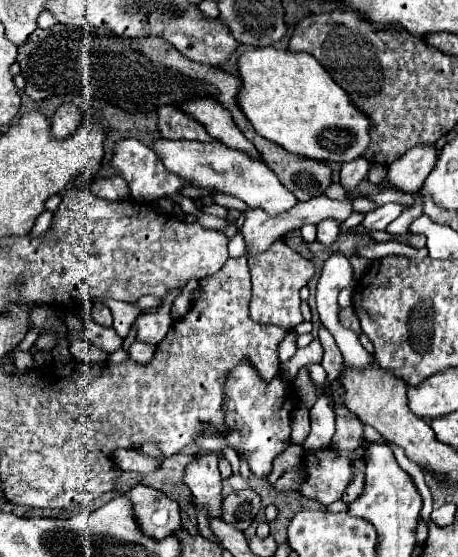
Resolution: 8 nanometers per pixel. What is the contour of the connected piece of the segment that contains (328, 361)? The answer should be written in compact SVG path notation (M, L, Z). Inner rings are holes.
M320 325L320 329L318 329L318 337L320 337L320 343L322 343L322 347L324 347L322 367L324 367L326 373L328 373L328 383L326 383L326 387L328 387L330 381L340 375L340 369L342 369L342 355L340 355L340 349L336 347L336 343L334 343L330 331L328 331L324 325Z

